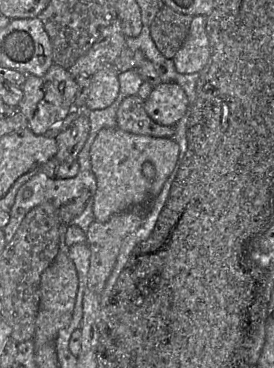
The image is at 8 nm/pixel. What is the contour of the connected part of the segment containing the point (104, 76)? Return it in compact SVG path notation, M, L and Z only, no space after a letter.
M105 67L91 76L91 89L85 111L105 109L112 105L120 88L118 74L114 67Z

